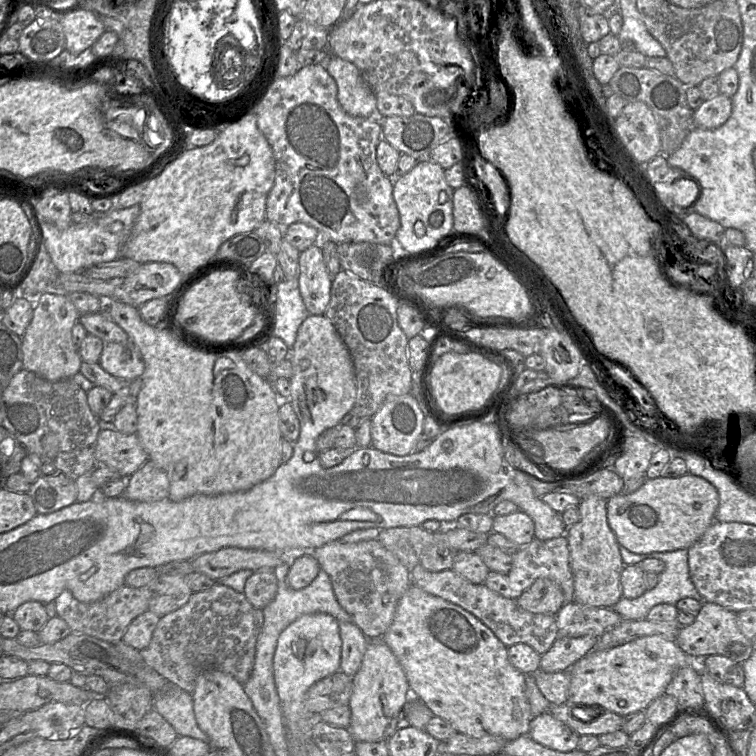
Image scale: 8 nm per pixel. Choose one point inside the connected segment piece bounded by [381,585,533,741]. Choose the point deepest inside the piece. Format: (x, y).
(455, 664)

